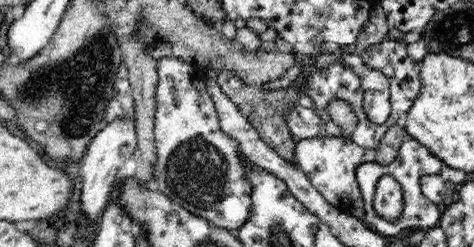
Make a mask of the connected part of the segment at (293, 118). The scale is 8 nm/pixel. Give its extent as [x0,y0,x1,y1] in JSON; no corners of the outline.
[286,105,324,140]

